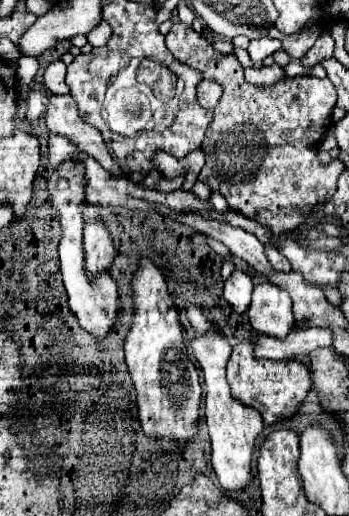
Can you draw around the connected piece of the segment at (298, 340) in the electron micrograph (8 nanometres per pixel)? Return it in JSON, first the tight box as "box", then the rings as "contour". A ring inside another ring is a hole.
{"box":[254,329,332,359],"contour":[[[292,329],[286,339],[268,337],[256,333],[254,337],[254,355],[258,359],[296,359],[300,355],[308,355],[314,349],[332,345],[332,331],[328,329]]]}

